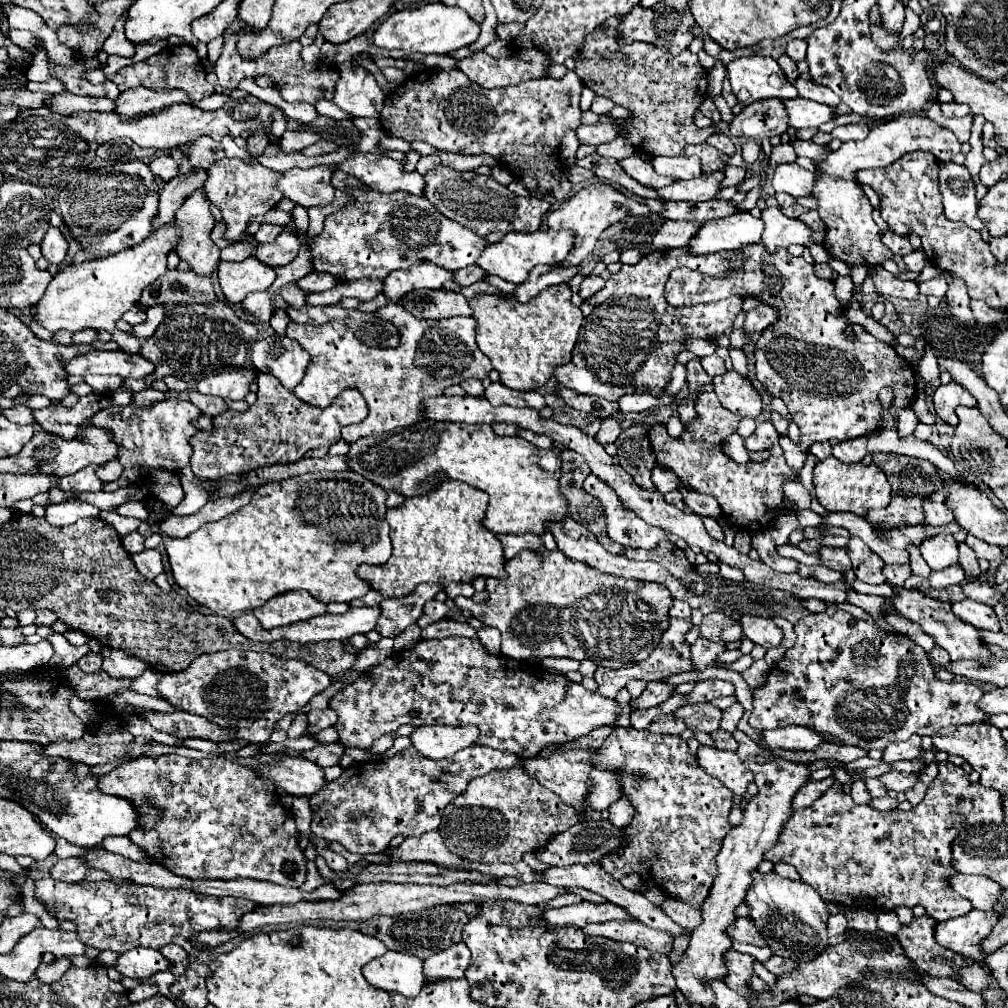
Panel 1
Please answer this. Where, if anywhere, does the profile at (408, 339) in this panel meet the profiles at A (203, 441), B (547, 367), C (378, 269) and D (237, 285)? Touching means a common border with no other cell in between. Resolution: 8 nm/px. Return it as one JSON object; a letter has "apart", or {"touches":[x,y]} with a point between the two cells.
{"A":{"touches":[333,400]},"B":{"touches":[478,345]},"C":"apart","D":"apart"}

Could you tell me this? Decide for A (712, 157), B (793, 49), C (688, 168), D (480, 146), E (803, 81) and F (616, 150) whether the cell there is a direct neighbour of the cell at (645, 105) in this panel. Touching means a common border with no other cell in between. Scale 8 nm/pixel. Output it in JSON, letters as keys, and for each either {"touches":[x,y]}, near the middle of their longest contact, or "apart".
{"A":{"touches":[692,144]},"B":"apart","C":{"touches":[668,155]},"D":{"touches":[579,77]},"E":"apart","F":{"touches":[630,141]}}

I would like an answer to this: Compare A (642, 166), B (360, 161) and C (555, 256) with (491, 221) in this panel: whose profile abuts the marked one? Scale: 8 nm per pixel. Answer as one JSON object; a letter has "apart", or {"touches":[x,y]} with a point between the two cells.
{"A":"apart","B":{"touches":[424,185]},"C":{"touches":[523,232]}}

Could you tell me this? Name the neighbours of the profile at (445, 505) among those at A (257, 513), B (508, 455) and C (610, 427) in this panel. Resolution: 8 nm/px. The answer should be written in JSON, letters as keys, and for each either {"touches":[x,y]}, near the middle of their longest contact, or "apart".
{"A":{"touches":[383,562]},"B":{"touches":[469,485]},"C":"apart"}

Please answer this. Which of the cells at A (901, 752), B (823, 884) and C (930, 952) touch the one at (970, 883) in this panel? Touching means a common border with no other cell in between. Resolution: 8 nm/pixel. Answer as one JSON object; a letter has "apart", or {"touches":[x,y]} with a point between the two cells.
{"A":"apart","B":{"touches":[957,892]},"C":"apart"}

